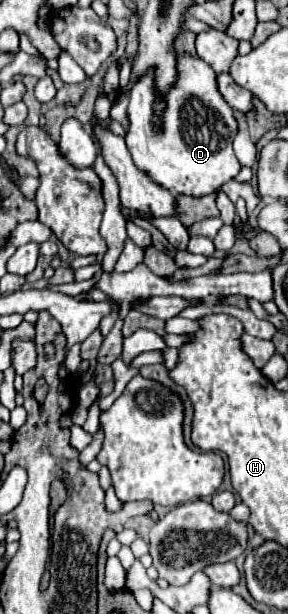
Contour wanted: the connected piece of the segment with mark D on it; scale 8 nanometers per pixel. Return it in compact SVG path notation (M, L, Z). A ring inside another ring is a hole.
M177 53L175 69L177 81L165 93L159 93L155 87L153 67L133 83L129 91L129 129L125 133L125 141L135 165L153 183L173 191L175 195L211 195L241 169L231 147L237 133L237 121L231 107L225 103L221 93L217 93L215 71L209 63L189 53ZM157 101L165 103L159 115L153 109ZM155 117L159 117L159 125L153 123Z

